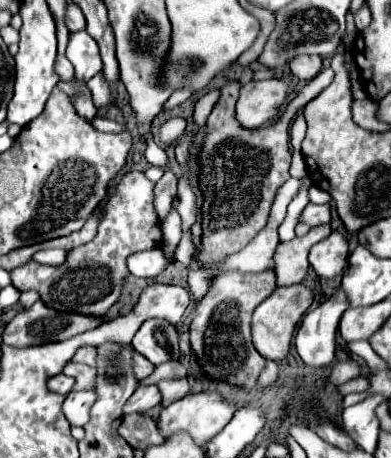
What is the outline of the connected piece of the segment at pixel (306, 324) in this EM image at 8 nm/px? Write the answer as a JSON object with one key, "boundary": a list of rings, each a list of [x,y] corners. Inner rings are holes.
{"boundary":[[[341,290],[331,300],[309,312],[295,336],[295,348],[309,368],[325,370],[335,360],[335,334],[341,314],[349,308]]]}

